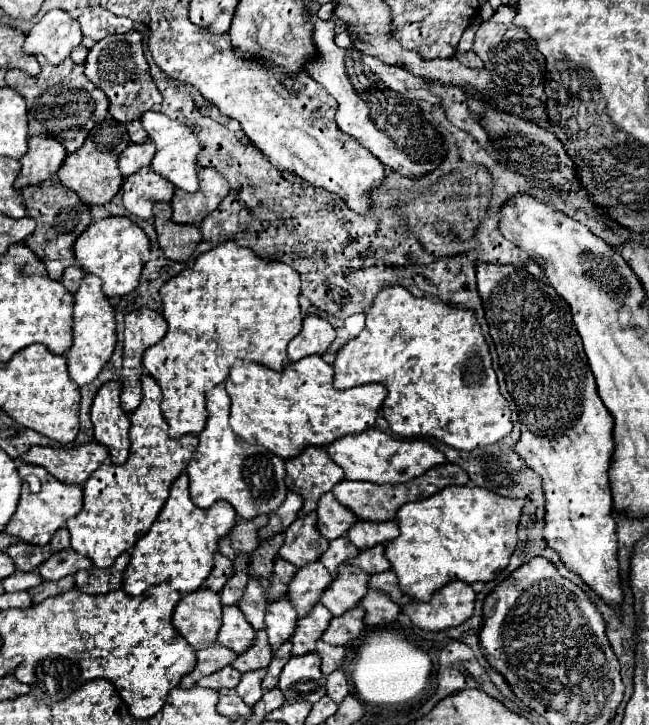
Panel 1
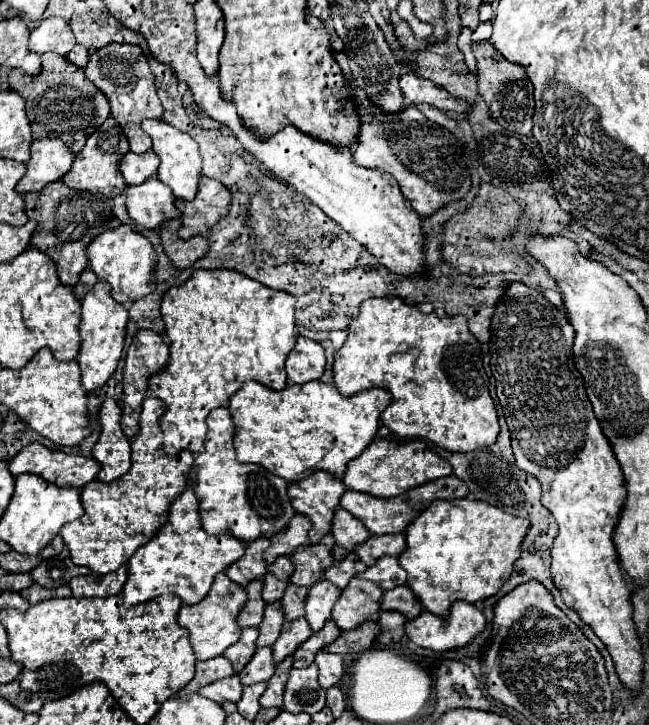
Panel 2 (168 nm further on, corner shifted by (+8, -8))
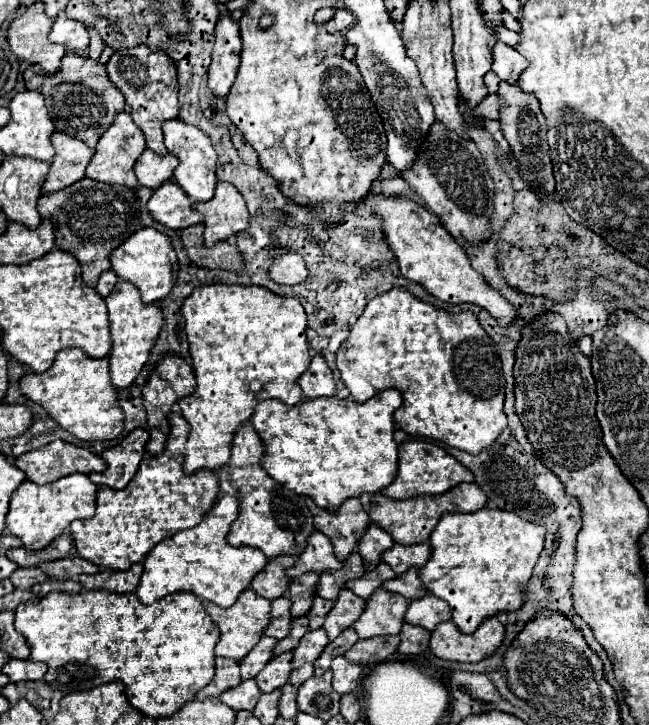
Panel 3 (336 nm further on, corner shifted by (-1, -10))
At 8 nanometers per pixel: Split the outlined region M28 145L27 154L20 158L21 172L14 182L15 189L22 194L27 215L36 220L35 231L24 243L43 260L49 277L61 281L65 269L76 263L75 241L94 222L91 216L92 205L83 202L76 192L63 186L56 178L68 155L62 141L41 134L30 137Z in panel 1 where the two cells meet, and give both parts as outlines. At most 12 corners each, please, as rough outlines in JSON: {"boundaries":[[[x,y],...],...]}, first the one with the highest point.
{"boundaries":[[[30,137],[19,191],[56,178],[68,155],[62,141]],[[57,178],[20,192],[35,231],[24,243],[61,281],[92,205]]]}

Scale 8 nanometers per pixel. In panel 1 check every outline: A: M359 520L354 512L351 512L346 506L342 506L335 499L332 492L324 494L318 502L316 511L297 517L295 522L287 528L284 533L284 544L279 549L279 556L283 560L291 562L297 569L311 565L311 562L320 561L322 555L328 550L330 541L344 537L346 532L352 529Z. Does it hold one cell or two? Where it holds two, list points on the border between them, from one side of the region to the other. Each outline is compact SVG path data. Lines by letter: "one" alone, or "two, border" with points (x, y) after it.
A: two, border (316, 511), (317, 529), (329, 541)

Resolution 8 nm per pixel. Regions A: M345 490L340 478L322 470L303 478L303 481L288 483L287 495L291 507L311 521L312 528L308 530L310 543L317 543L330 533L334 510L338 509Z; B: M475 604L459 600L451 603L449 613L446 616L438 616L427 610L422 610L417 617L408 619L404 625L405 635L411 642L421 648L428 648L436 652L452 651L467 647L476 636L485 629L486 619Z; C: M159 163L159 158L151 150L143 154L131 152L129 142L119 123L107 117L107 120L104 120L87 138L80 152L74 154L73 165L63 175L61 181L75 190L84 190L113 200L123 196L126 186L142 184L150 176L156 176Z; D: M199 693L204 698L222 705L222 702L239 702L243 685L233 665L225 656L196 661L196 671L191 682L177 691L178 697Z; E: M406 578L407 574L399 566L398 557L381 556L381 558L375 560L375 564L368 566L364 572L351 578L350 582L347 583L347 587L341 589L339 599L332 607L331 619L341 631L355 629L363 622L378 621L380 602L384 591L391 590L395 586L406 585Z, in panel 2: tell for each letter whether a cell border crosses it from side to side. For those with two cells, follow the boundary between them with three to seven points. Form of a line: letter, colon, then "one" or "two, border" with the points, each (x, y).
A: one
B: one
C: two, border (130, 151), (118, 164), (118, 170), (126, 185)
D: two, border (234, 673), (212, 681), (198, 692)
E: two, border (357, 577), (372, 581), (384, 590)

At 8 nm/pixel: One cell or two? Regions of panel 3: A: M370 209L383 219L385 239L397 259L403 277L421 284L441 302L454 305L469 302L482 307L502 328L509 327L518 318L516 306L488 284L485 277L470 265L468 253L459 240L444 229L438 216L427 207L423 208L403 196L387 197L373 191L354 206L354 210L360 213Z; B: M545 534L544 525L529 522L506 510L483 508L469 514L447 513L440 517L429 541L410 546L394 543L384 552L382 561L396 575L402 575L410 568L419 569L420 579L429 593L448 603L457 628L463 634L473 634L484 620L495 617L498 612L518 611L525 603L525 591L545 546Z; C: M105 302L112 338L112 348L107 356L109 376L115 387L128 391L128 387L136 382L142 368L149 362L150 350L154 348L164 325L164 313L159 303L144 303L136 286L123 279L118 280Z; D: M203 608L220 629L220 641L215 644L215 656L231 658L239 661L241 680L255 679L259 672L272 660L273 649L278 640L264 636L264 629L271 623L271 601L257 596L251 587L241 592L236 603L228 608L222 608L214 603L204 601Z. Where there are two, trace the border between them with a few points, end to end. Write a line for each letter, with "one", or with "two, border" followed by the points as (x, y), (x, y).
A: one
B: two, border (429, 541), (430, 557), (419, 569)
C: one
D: two, border (262, 634), (255, 645), (239, 661)

